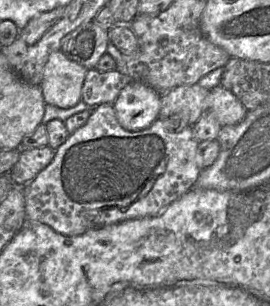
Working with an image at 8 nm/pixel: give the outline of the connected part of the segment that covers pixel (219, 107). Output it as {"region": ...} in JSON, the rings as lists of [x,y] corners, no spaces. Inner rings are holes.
{"region":[[[220,85],[210,90],[208,111],[221,126],[240,123],[248,112],[232,92]]]}

